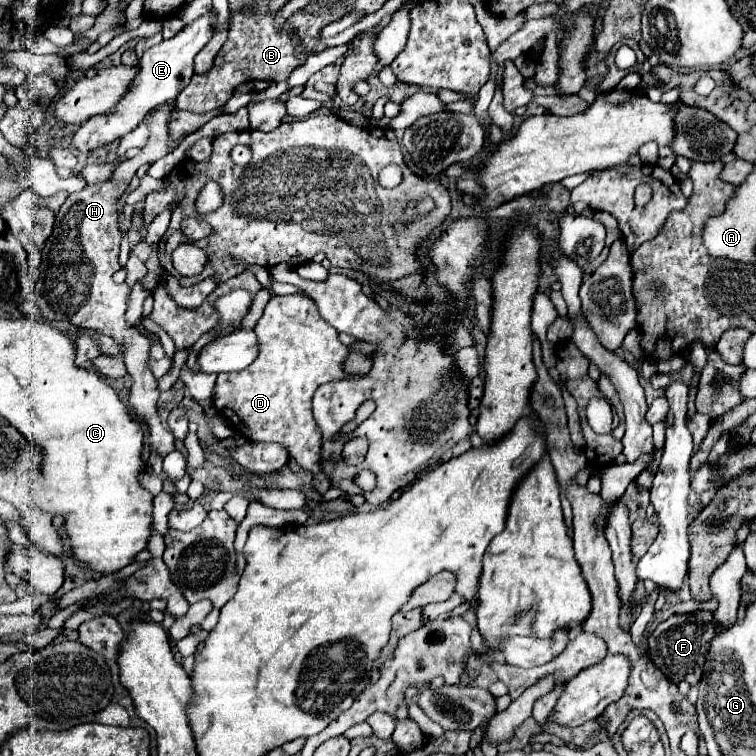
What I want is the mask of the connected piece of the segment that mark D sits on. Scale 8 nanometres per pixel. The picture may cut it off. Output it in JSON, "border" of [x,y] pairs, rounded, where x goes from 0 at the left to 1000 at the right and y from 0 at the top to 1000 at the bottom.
{"border":[[[403,389],[358,394],[351,405],[348,418],[337,429],[337,442],[345,455],[345,466],[337,481],[327,484],[319,492],[292,495],[287,500],[284,537],[295,548],[295,553],[311,566],[311,571],[324,574],[335,585],[369,585],[380,590],[385,606],[390,606],[396,616],[419,627],[425,624],[425,569],[411,545],[411,526],[425,508],[464,497],[454,489],[462,460],[448,452],[448,439],[425,421],[417,399]]]}

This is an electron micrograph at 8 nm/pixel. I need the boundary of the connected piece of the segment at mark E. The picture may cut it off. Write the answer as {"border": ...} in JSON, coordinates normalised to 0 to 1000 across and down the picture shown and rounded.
{"border":[[[276,16],[276,19],[266,21],[263,26],[253,29],[247,37],[242,37],[231,50],[216,53],[213,58],[197,63],[189,71],[189,77],[184,82],[184,95],[176,103],[173,114],[165,122],[165,127],[160,130],[160,135],[149,146],[144,146],[139,151],[126,151],[123,156],[118,156],[99,175],[94,193],[107,201],[120,201],[120,198],[136,196],[136,193],[163,183],[173,172],[179,172],[200,146],[205,146],[208,140],[213,140],[224,132],[231,132],[234,124],[250,111],[250,106],[255,101],[255,77],[276,56],[279,45],[282,45],[282,37],[279,37],[279,16]]]}

